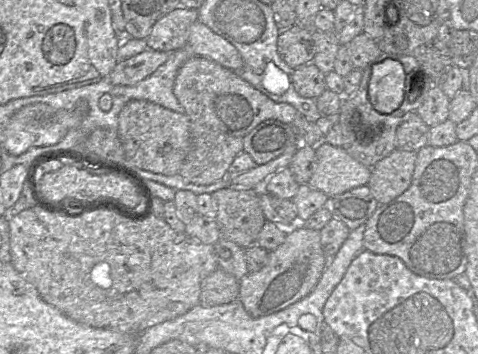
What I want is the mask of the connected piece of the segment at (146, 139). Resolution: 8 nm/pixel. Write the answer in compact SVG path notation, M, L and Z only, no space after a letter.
M131 100L118 116L117 133L125 158L132 165L157 174L172 176L180 168L190 148L190 119L147 100Z

